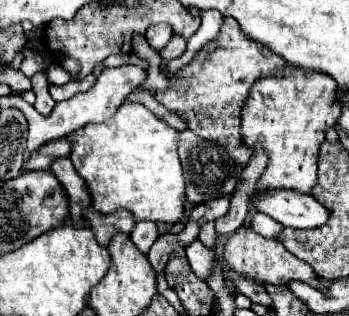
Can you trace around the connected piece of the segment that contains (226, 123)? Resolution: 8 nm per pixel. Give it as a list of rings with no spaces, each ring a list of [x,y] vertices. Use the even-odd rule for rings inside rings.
[[[225,18],[219,36],[207,42],[189,64],[179,68],[175,74],[169,74],[169,86],[153,96],[167,110],[185,120],[195,134],[227,146],[237,164],[245,166],[253,152],[247,150],[247,144],[241,136],[241,108],[255,78],[259,78],[259,74],[281,70],[283,66],[283,58],[247,38],[233,18]]]

